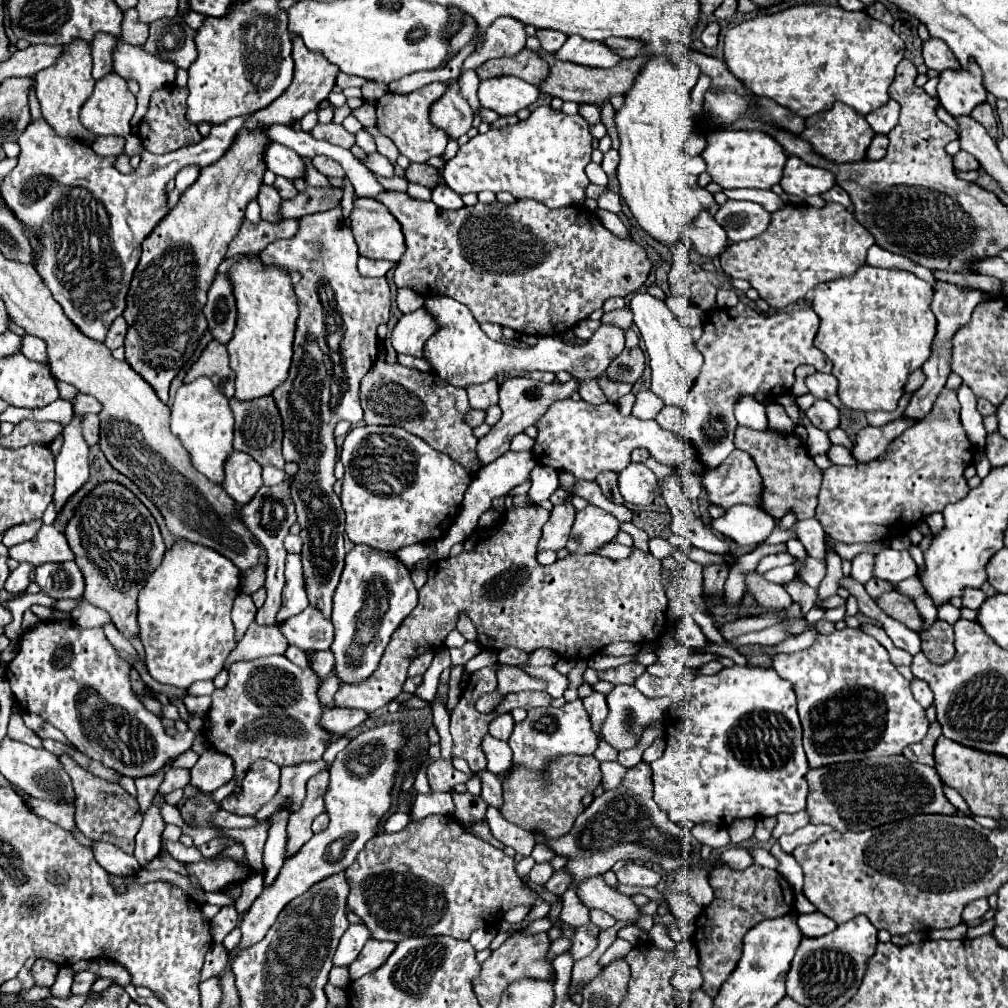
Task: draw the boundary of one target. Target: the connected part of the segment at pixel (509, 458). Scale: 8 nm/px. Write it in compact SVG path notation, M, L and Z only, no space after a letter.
M506 452L502 454L498 460L482 466L478 470L478 474L474 476L470 488L466 490L464 494L464 500L462 500L462 506L460 506L460 514L458 518L454 520L454 524L450 526L450 530L446 532L444 538L440 538L436 542L436 558L442 560L442 558L448 558L448 552L450 548L456 544L456 542L464 542L476 528L476 522L480 518L482 512L486 512L490 508L490 502L498 496L506 496L512 488L524 484L524 482L530 482L530 470L536 466L536 460L534 460L534 454L532 452Z

